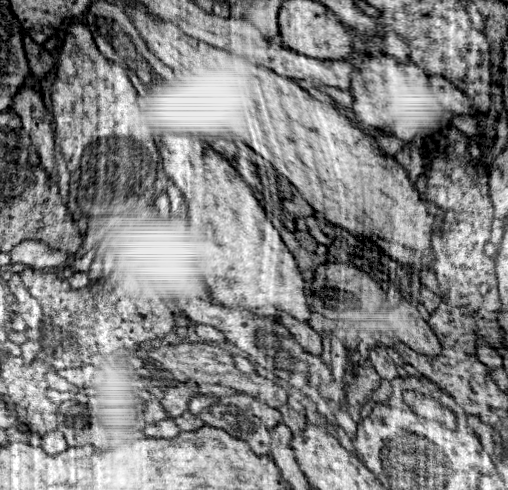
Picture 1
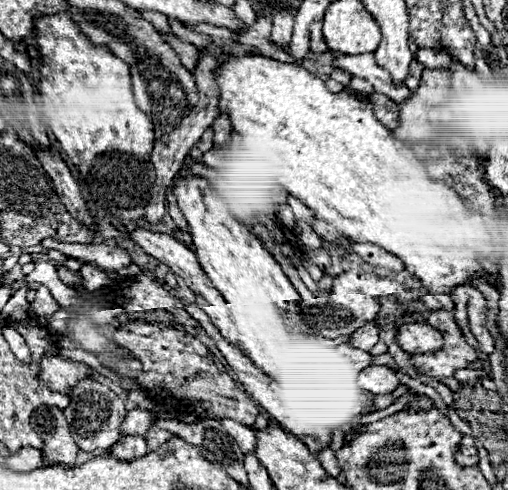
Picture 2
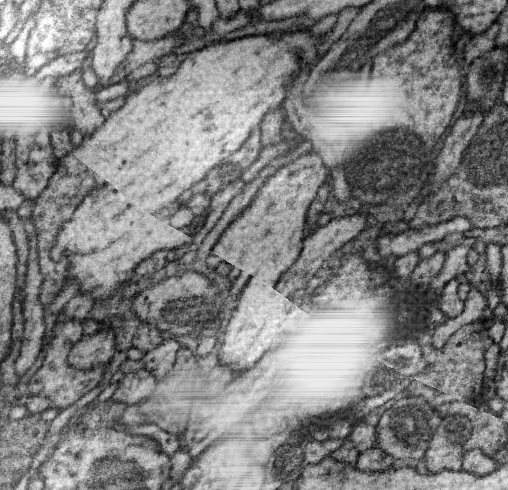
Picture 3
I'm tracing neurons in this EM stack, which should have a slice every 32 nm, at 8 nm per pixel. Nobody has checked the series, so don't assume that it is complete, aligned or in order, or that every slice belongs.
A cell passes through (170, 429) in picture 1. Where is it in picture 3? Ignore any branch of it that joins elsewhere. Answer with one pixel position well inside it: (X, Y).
(375, 460)

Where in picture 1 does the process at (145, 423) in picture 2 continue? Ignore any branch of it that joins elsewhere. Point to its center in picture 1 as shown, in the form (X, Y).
(175, 401)

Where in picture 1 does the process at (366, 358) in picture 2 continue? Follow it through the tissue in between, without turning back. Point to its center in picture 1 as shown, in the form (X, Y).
(365, 340)

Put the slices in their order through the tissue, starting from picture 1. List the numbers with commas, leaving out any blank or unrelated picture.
1, 3, 2

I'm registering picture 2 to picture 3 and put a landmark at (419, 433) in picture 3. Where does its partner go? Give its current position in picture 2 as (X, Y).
(85, 423)

